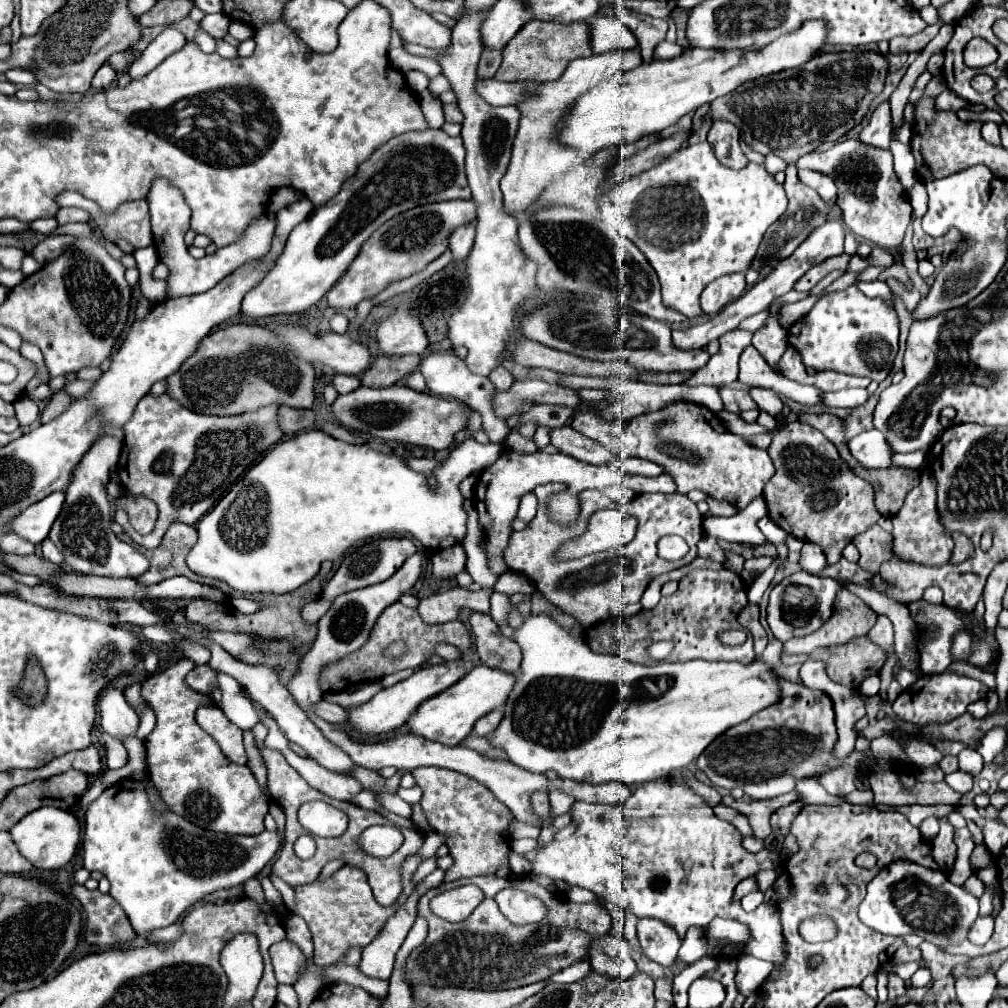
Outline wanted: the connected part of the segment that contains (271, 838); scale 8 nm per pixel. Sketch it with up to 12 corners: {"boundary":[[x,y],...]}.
{"boundary":[[125,778],[85,812],[83,866],[135,932],[257,876],[279,832],[207,832]]}

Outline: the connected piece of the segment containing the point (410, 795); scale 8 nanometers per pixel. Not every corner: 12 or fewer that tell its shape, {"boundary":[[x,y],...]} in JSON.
{"boundary":[[419,786],[399,788],[397,794],[407,802],[415,804],[421,800]]}

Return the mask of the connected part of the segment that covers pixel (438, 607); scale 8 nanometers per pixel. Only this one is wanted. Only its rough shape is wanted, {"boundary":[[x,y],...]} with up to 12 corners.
{"boundary":[[451,588],[419,602],[427,624],[456,620],[461,608],[489,612],[491,590]]}

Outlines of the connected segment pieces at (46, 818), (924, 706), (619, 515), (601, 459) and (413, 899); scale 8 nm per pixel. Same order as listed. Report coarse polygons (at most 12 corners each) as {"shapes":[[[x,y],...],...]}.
{"shapes":[[[53,806],[33,810],[9,832],[35,868],[73,858],[81,824]],[[951,672],[925,674],[892,709],[907,723],[945,724],[989,688]],[[599,510],[587,532],[563,544],[561,558],[579,558],[629,544],[637,520]],[[569,424],[551,430],[551,444],[581,462],[607,464],[617,456]],[[417,886],[365,948],[365,976],[389,980],[395,954],[417,918]]]}

